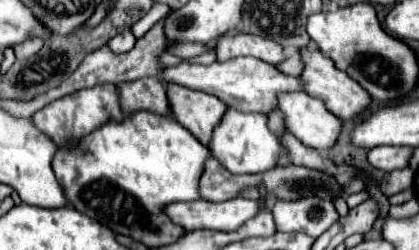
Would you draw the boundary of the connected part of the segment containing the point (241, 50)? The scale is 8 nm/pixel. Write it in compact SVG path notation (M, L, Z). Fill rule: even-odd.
M237 34L237 36L223 36L217 42L217 60L229 60L235 56L253 56L267 64L279 64L285 60L283 48L269 40L255 34Z

